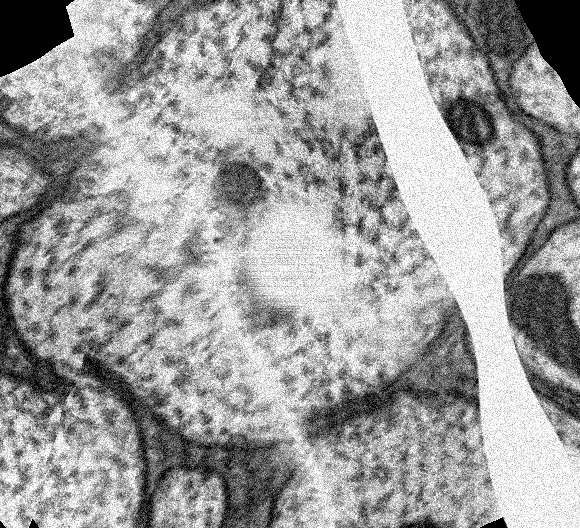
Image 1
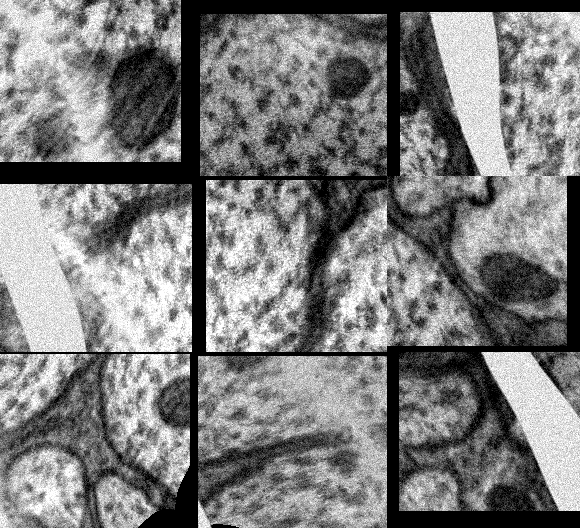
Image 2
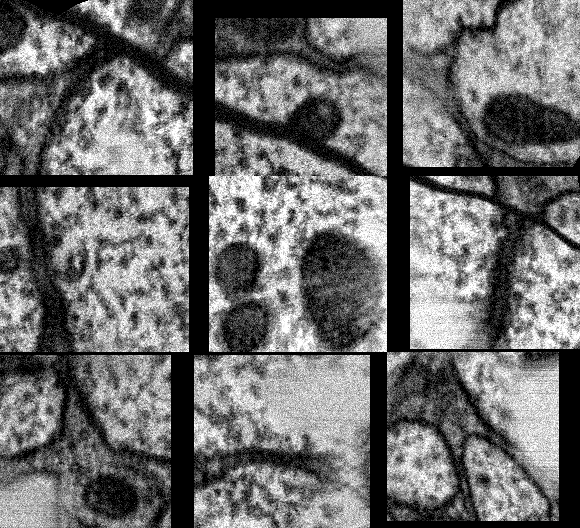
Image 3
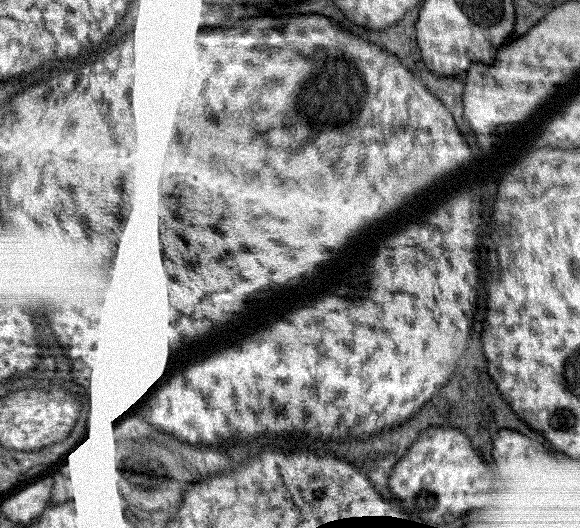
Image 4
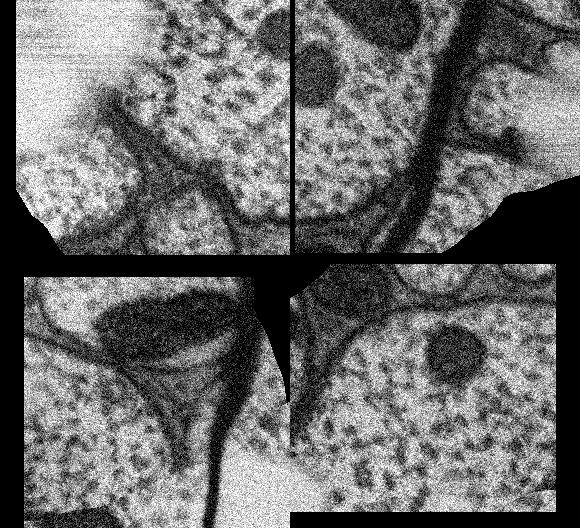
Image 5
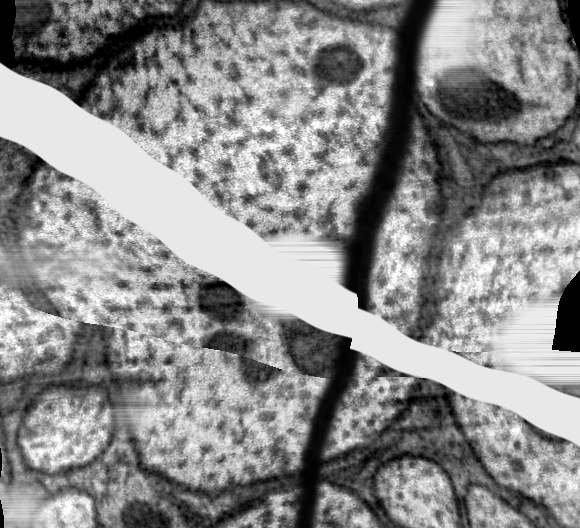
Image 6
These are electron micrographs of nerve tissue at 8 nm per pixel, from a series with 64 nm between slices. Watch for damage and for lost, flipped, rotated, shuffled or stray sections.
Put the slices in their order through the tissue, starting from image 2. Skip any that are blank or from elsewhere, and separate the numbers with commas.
2, 6, 3, 1, 5, 4

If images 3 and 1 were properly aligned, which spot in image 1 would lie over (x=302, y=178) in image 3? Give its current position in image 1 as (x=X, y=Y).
(x=327, y=196)

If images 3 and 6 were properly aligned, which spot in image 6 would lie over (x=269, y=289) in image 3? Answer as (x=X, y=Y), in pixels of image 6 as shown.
(x=249, y=321)

